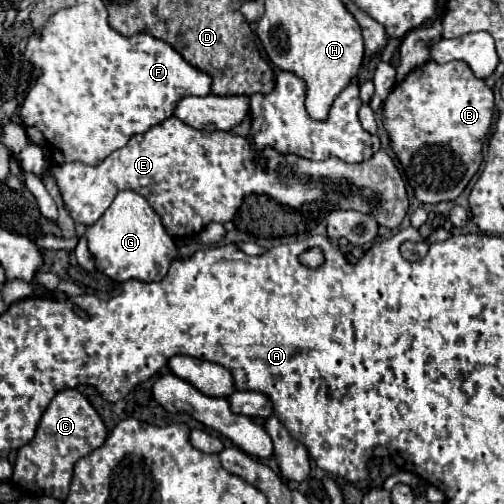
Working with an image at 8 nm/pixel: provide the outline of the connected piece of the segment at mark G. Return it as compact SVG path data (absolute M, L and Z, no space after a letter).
M120 191L106 213L86 229L84 237L94 257L96 269L118 283L124 283L128 279L148 283L160 281L178 255L176 245L166 233L160 217L154 213L150 203L134 191Z

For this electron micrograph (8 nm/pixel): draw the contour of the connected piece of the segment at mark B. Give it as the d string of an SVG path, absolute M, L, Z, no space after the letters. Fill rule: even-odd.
M428 61L426 65L412 71L402 83L398 83L388 99L384 101L384 127L390 135L392 149L400 159L408 183L412 185L418 201L422 203L440 203L454 201L468 181L476 175L482 163L482 141L490 129L494 115L494 95L490 87L474 77L470 67L462 61L450 61L438 65Z

